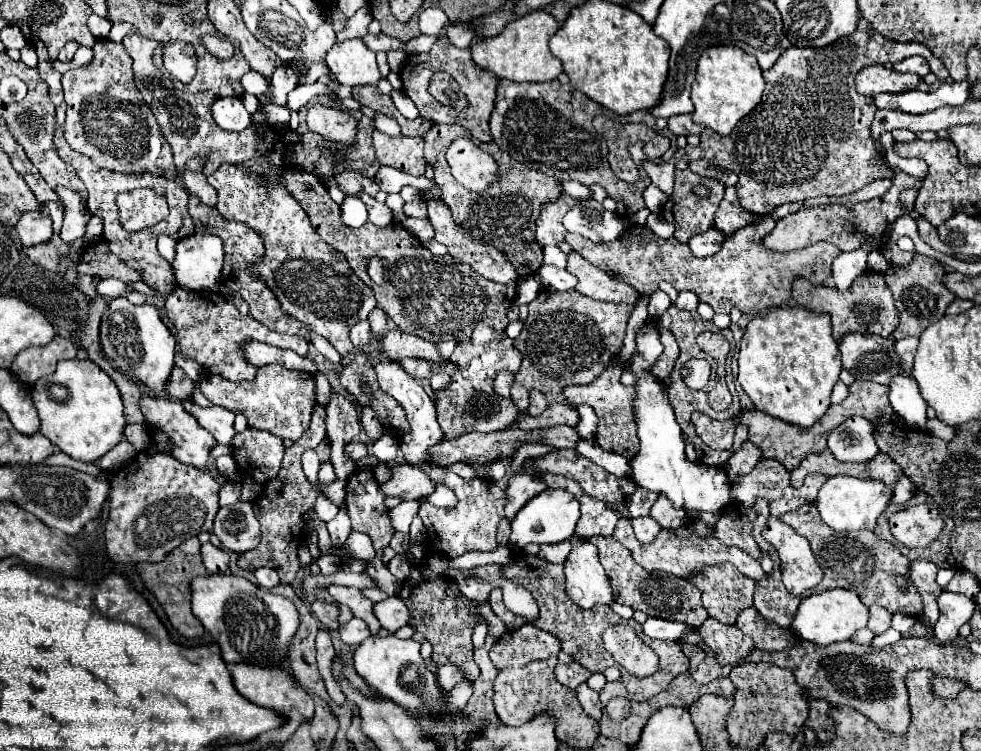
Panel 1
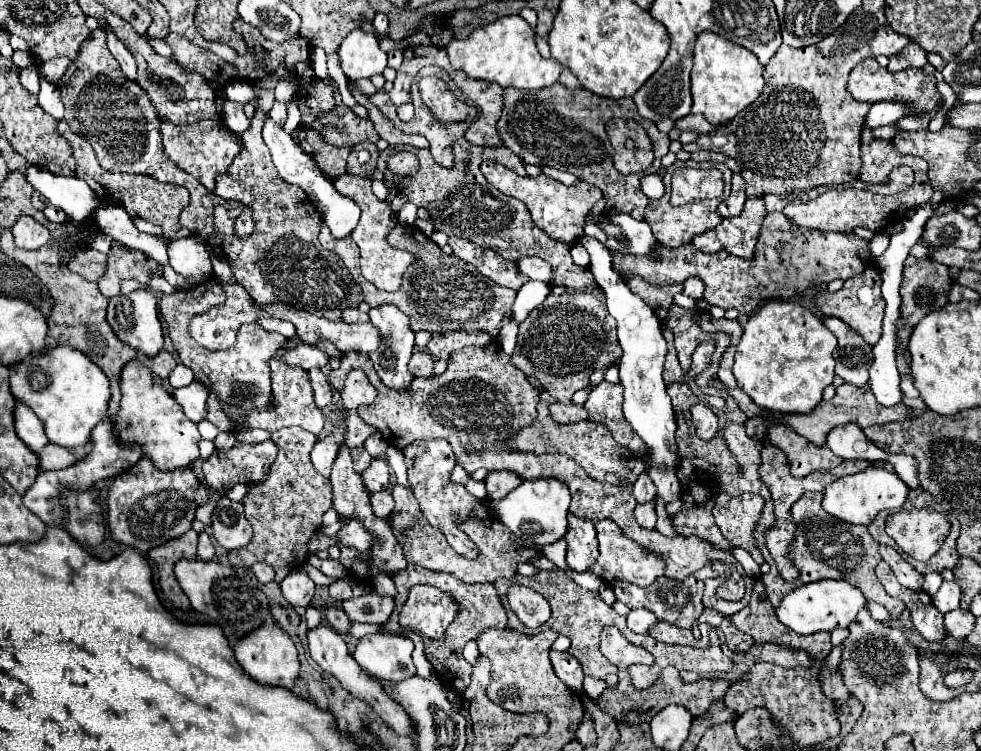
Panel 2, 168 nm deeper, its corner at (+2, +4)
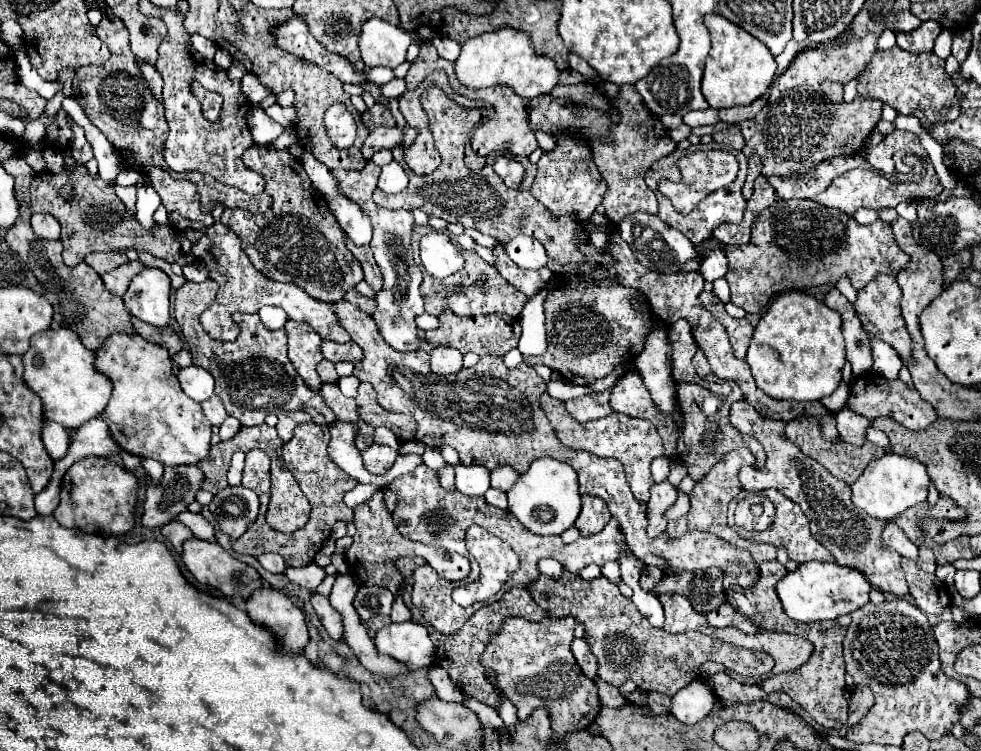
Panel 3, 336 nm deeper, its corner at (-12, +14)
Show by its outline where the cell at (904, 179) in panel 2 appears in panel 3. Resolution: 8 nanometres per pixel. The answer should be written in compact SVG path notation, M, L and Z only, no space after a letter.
M842 155L821 162L813 172L792 177L770 176L768 183L776 189L778 197L784 201L808 199L824 191L830 185L830 179L855 168L871 169L872 166L866 163L864 157Z

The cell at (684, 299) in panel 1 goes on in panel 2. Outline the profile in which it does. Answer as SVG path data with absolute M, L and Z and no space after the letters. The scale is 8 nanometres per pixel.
M698 277L686 279L686 281L684 281L684 293L690 295L690 297L694 297L696 301L702 299L702 293L704 293L704 283L702 283L702 279L698 279Z

